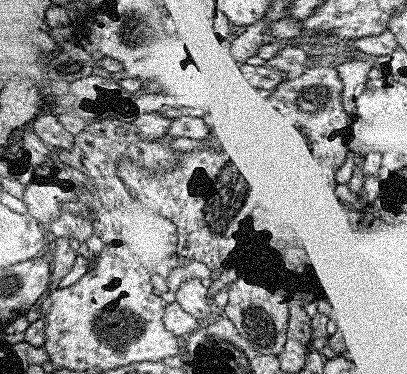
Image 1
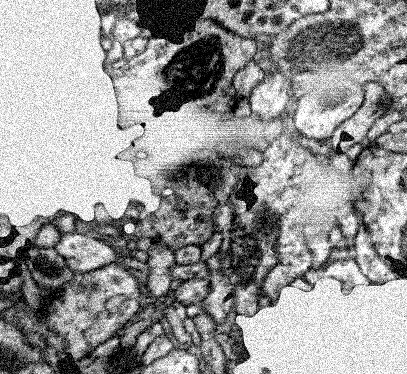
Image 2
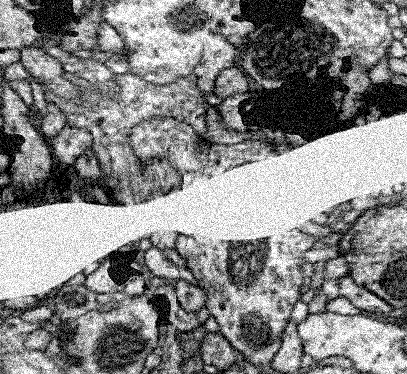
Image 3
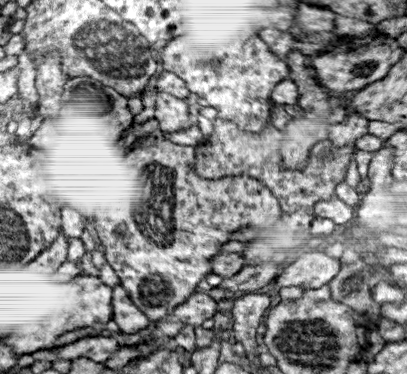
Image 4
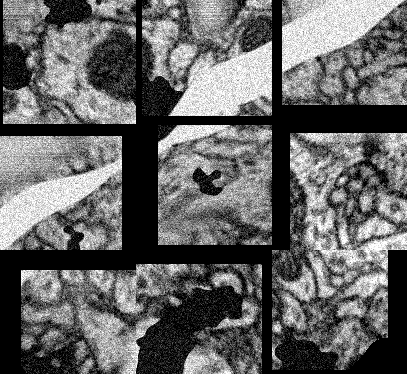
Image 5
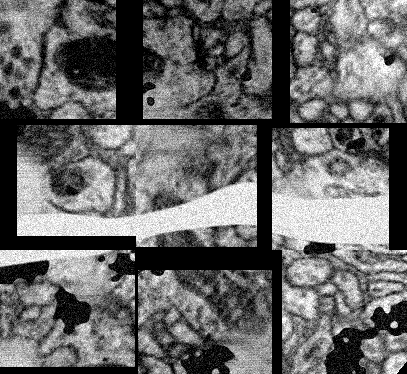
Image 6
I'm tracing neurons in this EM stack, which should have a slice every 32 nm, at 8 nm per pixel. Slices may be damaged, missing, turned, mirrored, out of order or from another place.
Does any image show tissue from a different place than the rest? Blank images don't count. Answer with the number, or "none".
none

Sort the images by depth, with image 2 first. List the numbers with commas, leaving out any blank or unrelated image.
2, 6, 5, 1, 3, 4

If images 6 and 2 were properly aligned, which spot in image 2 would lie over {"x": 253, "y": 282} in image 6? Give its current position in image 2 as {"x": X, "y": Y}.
{"x": 217, "y": 261}

